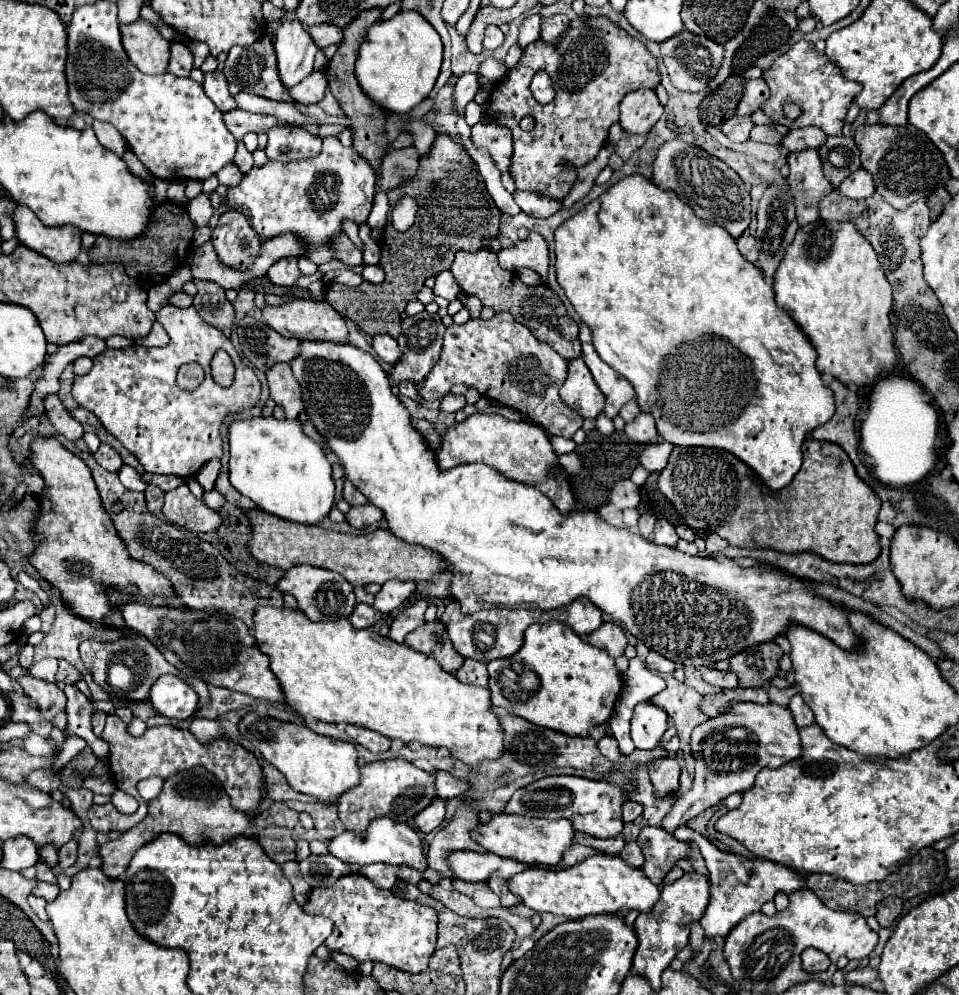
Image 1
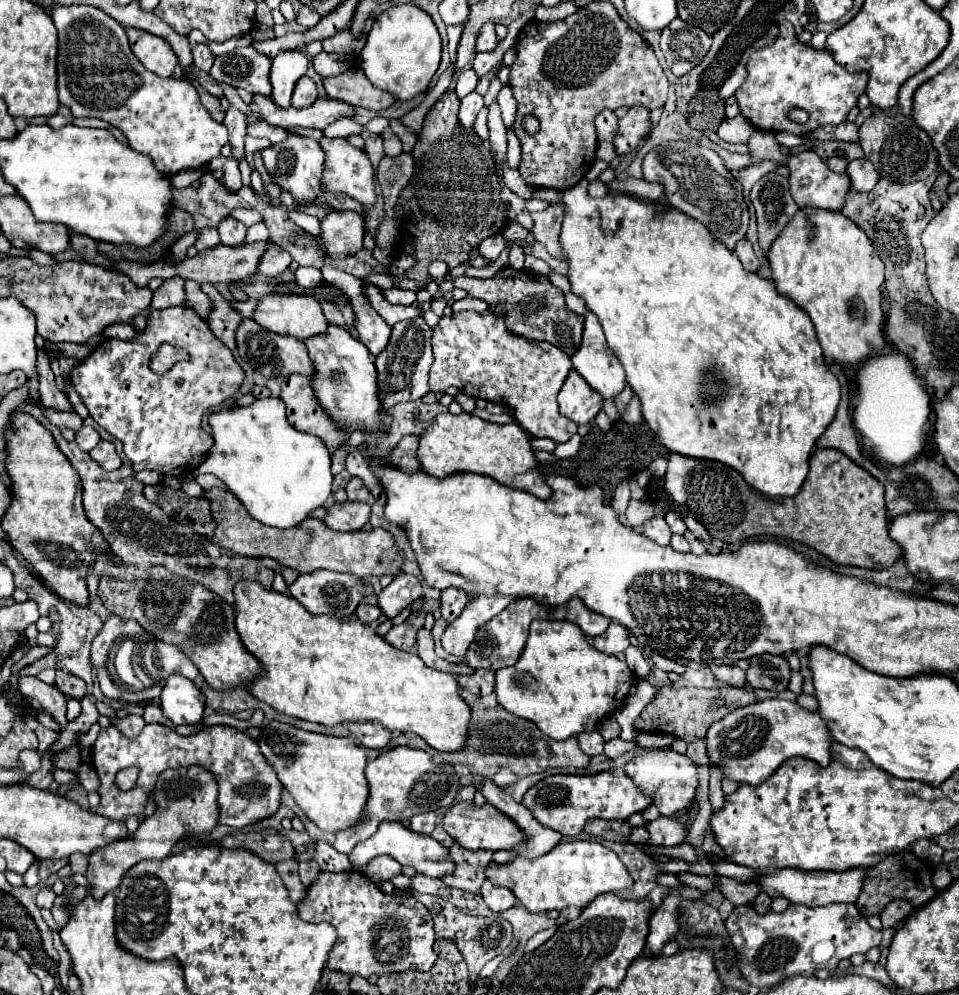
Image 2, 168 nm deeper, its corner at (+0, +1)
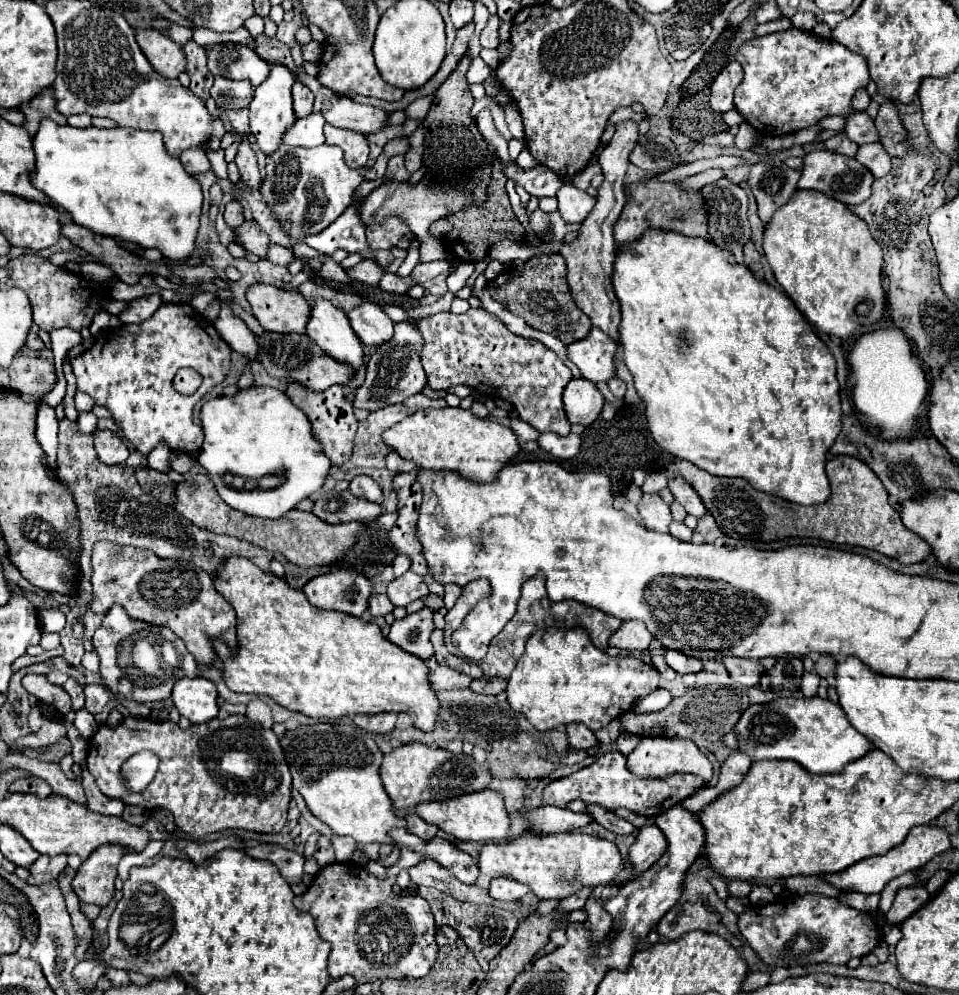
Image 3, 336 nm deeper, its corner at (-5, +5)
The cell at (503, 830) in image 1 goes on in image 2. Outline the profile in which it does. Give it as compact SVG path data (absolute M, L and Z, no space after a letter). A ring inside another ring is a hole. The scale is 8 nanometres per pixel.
M467 801L455 803L453 807L447 809L447 813L443 817L443 827L453 837L455 843L459 843L461 847L471 849L471 851L477 851L477 849L489 849L489 851L511 849L511 847L525 841L525 835L521 833L521 829L507 815L503 815L499 809L495 809L489 803L485 803L481 807L467 803Z

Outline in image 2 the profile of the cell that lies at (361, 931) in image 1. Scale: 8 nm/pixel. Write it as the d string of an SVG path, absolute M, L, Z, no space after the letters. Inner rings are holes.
M359 871L321 873L317 877L317 881L307 887L307 895L297 907L299 907L299 917L303 921L329 923L335 927L337 943L327 961L327 967L331 971L341 971L347 975L361 975L361 977L369 979L371 975L401 973L407 969L429 971L437 959L437 955L433 951L433 943L435 943L433 919L431 919L431 913L427 911L427 907L423 903L419 903L415 897L397 899L393 895L385 895L367 875L363 875Z

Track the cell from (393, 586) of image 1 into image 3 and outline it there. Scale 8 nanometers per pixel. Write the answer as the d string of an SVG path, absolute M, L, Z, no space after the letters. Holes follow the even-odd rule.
M406 571L402 577L394 579L388 585L388 599L396 605L396 607L406 607L408 603L422 599L428 595L428 587L422 581L420 575Z

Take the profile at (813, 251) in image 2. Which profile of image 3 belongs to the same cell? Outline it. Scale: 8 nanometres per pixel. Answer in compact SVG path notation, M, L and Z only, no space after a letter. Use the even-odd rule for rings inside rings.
M796 191L790 203L776 211L770 225L766 225L762 247L776 281L818 331L850 339L864 325L874 325L884 317L886 297L882 289L882 249L870 235L868 225L858 219L848 205L830 199L820 191Z

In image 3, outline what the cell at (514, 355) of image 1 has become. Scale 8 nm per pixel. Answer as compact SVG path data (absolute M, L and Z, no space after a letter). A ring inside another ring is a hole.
M468 309L462 315L452 311L436 313L420 319L418 327L424 335L422 365L432 389L448 391L454 385L466 385L490 399L512 403L520 419L538 431L570 433L570 421L562 407L562 391L572 373L544 343L514 335L486 309Z

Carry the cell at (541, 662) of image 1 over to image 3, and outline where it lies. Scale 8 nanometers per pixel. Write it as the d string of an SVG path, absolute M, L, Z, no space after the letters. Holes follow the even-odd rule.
M546 627L538 629L526 641L526 653L522 655L522 659L518 659L518 665L508 679L506 693L510 707L524 713L538 731L552 731L558 725L570 723L584 723L592 731L598 731L618 715L626 713L636 699L654 691L658 687L658 679L658 671L652 665L642 663L634 655L610 657L606 651L596 649L582 627Z

